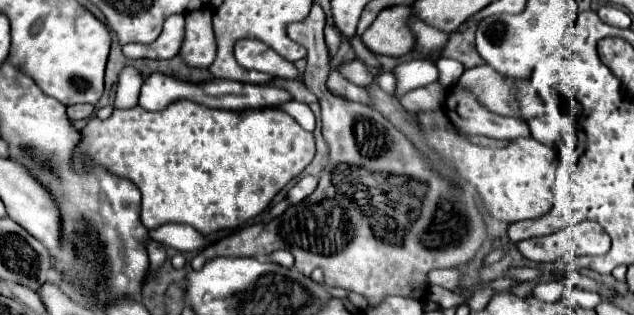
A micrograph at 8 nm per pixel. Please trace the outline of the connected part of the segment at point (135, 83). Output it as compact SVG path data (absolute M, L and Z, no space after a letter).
M125 67L119 75L119 85L117 85L117 95L115 95L115 103L110 106L103 107L97 111L97 117L101 120L107 119L111 115L113 109L129 109L133 105L137 105L137 97L139 97L139 89L143 85L141 73L133 67Z

